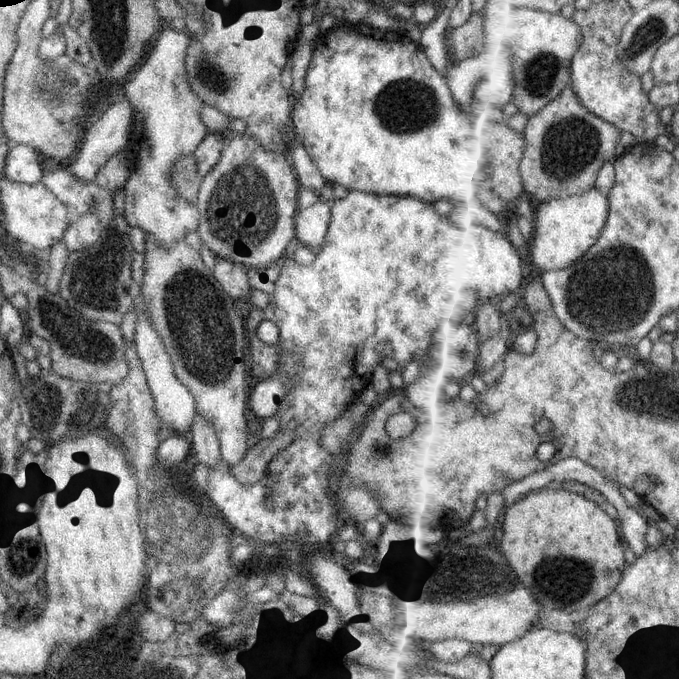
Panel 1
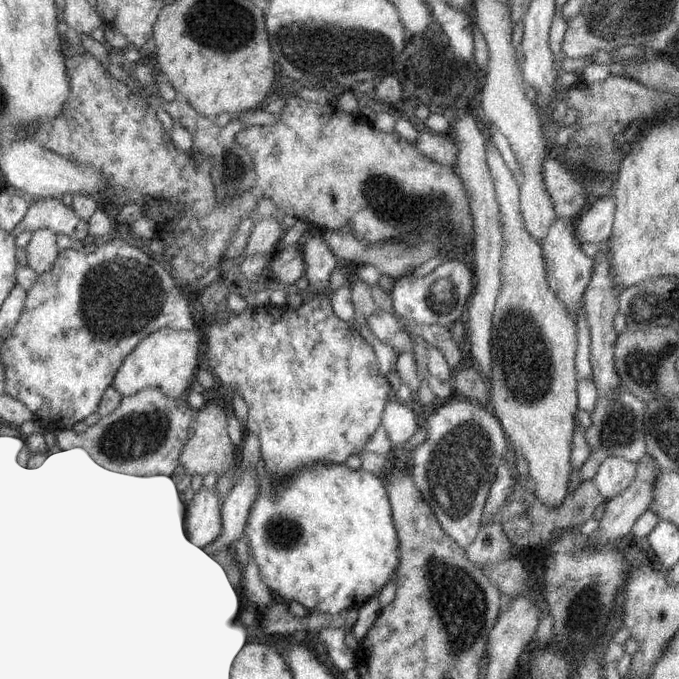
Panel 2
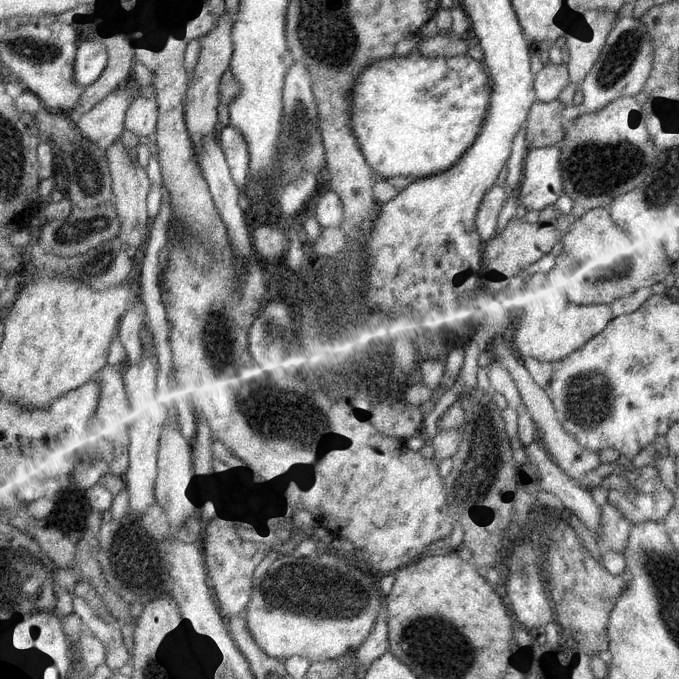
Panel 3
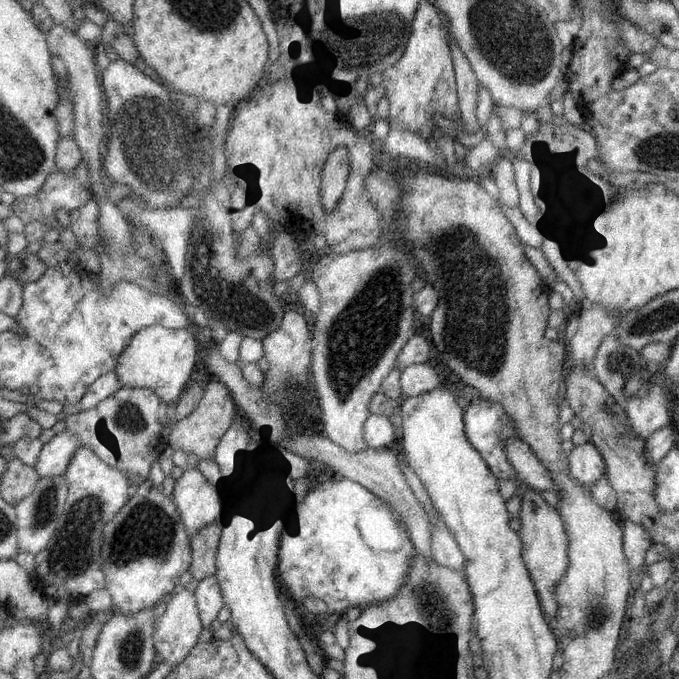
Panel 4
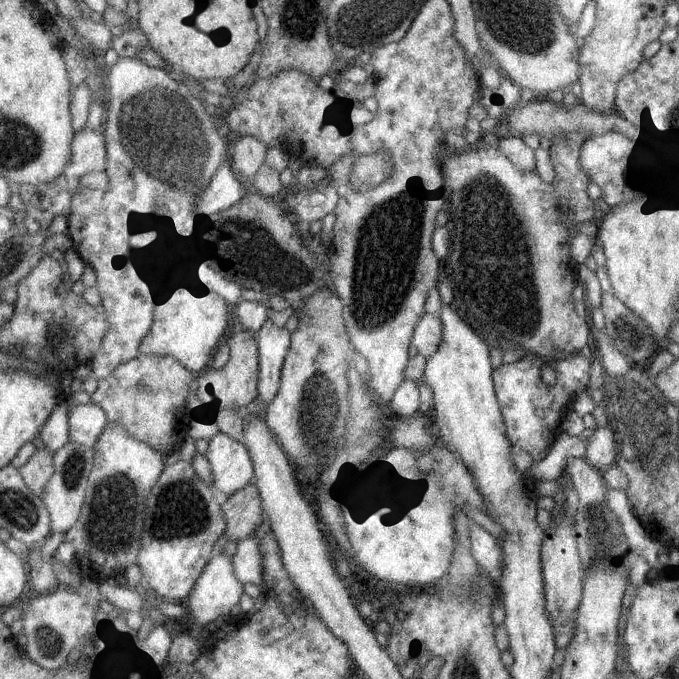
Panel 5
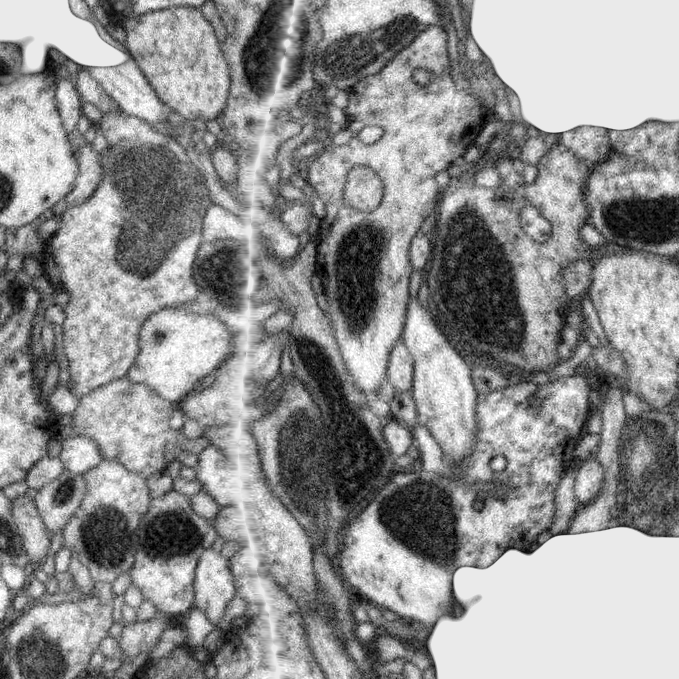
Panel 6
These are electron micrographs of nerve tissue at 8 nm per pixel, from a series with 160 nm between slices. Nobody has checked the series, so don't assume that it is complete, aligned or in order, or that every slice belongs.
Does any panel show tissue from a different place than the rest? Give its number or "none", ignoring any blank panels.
none

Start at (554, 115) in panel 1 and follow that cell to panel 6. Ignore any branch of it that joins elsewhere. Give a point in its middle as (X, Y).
(129, 423)

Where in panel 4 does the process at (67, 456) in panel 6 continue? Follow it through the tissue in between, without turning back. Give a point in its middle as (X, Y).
(54, 457)

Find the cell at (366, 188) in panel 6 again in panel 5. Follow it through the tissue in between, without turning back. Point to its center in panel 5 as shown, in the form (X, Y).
(368, 170)

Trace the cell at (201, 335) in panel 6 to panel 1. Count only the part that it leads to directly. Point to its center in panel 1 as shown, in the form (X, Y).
(564, 227)

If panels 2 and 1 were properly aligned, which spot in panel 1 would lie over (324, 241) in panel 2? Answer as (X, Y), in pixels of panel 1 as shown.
(415, 400)

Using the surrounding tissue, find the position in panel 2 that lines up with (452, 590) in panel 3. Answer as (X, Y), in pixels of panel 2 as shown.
(224, 79)

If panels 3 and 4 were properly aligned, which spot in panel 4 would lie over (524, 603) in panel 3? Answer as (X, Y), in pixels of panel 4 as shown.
(127, 79)

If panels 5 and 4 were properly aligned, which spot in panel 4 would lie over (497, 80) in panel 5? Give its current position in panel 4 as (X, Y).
(497, 110)

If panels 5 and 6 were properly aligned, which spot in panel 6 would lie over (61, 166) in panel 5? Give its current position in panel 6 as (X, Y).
(41, 201)

